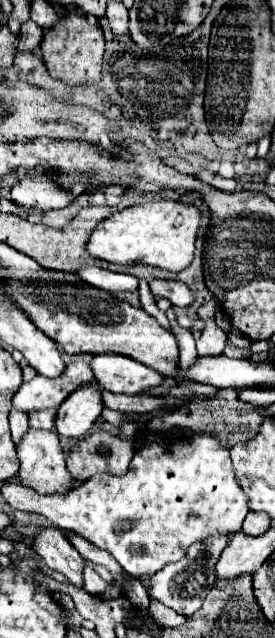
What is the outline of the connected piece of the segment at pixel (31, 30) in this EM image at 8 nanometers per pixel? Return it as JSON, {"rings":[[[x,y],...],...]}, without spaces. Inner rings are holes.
{"rings":[[[29,19],[29,21],[25,21],[25,23],[21,25],[21,33],[19,33],[19,37],[21,37],[21,41],[19,41],[19,49],[33,51],[33,49],[37,49],[39,43],[41,43],[43,29],[41,29],[37,23],[33,23],[33,21]]]}

